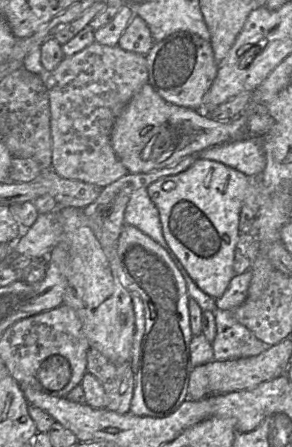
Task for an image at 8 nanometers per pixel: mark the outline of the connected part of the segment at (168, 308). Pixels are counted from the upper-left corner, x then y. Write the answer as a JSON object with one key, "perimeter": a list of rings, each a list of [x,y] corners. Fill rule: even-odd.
{"perimeter":[[[124,224],[117,243],[120,280],[143,301],[145,333],[135,371],[135,387],[129,413],[163,418],[175,412],[187,399],[193,370],[190,344],[189,293],[186,281],[167,251],[138,228]]]}

